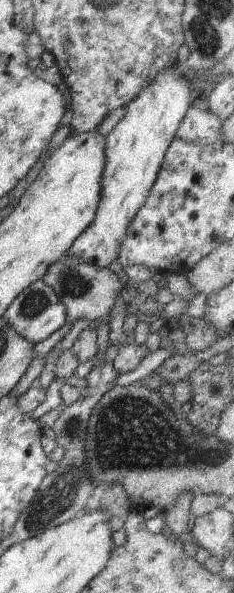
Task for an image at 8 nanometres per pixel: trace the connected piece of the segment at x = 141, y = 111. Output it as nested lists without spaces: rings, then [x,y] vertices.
[[[178,63],[157,76],[140,91],[137,98],[130,100],[125,105],[125,116],[106,136],[101,199],[96,218],[67,251],[76,260],[103,268],[116,268],[118,254],[130,223],[145,203],[164,162],[167,148],[175,139],[179,124],[191,107],[194,93],[189,90],[190,82],[187,78],[177,74],[177,66]]]

